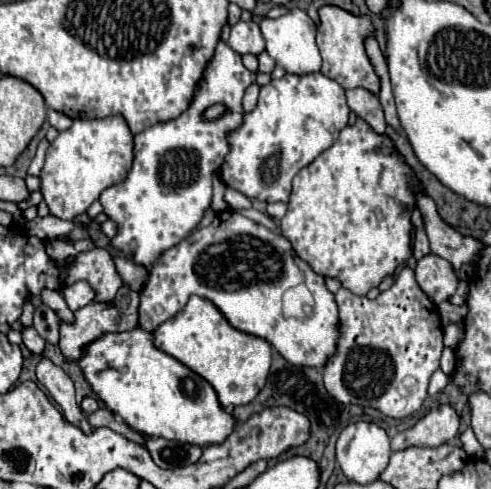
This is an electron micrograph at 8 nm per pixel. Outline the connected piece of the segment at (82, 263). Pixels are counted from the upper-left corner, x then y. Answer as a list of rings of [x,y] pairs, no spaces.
[[[92,249],[86,253],[76,255],[74,265],[68,273],[68,283],[74,281],[86,281],[92,285],[98,303],[114,305],[114,297],[118,289],[122,287],[122,279],[116,273],[116,267],[112,263],[112,257],[106,249]]]

